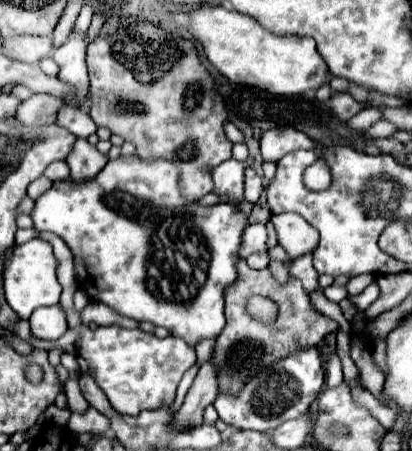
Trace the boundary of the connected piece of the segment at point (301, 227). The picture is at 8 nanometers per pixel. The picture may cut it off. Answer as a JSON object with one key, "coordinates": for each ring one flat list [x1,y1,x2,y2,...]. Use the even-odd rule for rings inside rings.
{"coordinates":[[296,213,272,215,272,223,276,227,278,241,286,249,290,259,312,253,318,247,320,241,318,231,312,225,308,225,300,215]]}

